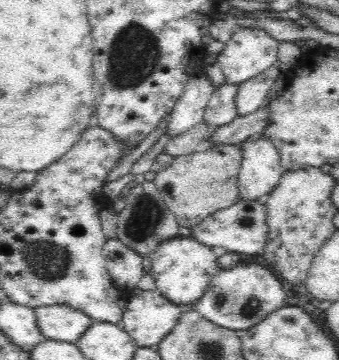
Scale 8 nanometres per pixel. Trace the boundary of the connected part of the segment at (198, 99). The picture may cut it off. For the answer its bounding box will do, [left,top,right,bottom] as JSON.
[163,72,215,139]

